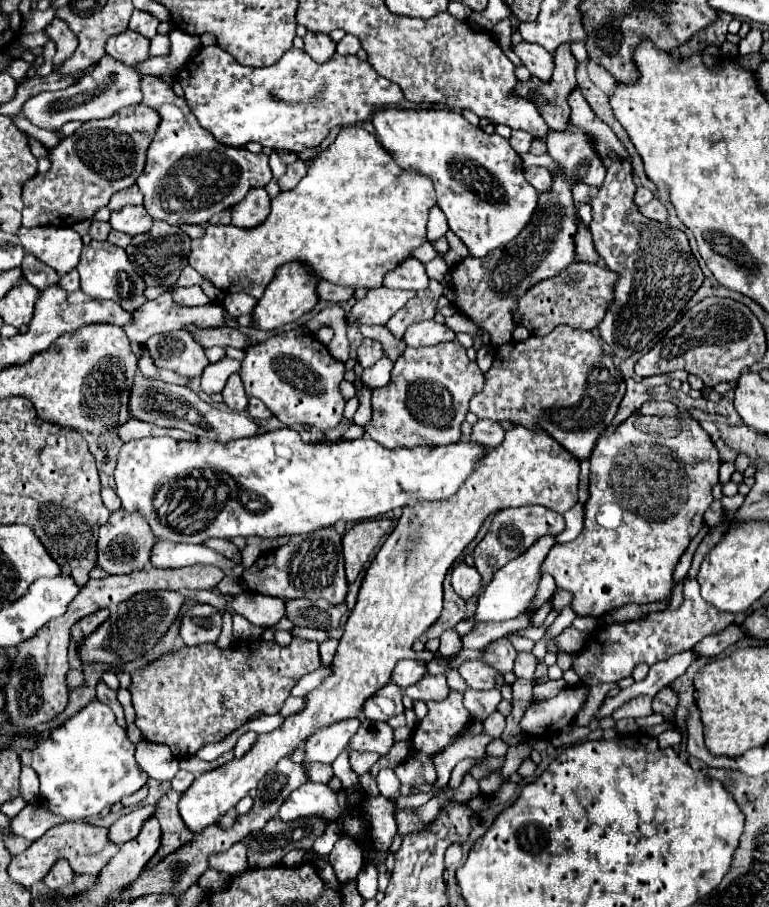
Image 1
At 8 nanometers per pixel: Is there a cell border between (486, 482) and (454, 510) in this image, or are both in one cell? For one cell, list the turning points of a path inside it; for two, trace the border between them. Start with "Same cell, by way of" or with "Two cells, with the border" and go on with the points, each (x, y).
Same cell, by way of (482, 490)

